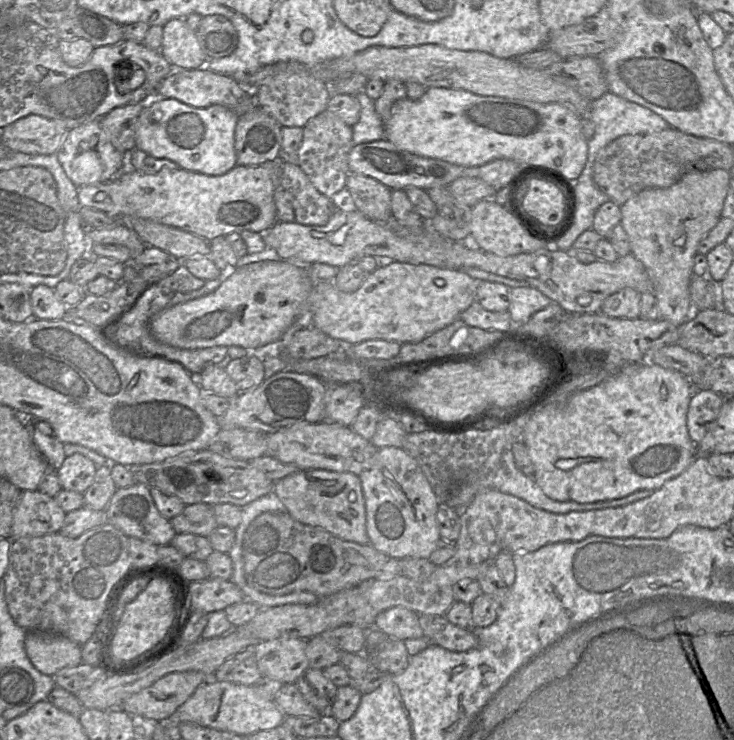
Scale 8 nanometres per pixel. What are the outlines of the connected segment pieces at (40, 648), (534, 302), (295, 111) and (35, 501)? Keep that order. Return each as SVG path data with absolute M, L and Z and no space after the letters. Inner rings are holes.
M29 631L24 646L34 667L49 676L62 668L82 663L81 645L61 634Z
M531 286L511 288L511 303L508 312L514 325L523 325L536 312L551 303L550 298Z
M278 73L264 80L256 88L256 103L277 120L282 127L303 127L308 120L327 108L329 84L309 73Z
M39 490L21 491L13 512L10 540L58 533L65 516L54 497Z

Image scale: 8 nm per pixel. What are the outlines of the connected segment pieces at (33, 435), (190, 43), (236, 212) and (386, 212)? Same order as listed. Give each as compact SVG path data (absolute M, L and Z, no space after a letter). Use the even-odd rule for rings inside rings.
M33 418L25 428L41 458L47 463L50 470L56 472L66 455L63 443L55 436L51 425L44 420Z
M174 18L163 26L160 51L172 67L183 68L185 70L197 69L205 65L207 61L207 57L198 42L196 32L188 27L183 18Z
M280 155L278 160L259 166L236 165L227 173L218 176L205 175L181 168L162 169L156 174L144 174L130 169L126 165L127 169L109 181L79 187L77 197L81 207L101 210L124 222L134 217L152 220L193 233L209 242L218 236L244 230L263 235L276 222L273 195L277 186L277 178L280 178L280 163L284 160L296 164L296 155L284 156L283 159Z
M350 173L345 189L351 197L351 206L368 219L386 222L392 215L391 189L374 178Z

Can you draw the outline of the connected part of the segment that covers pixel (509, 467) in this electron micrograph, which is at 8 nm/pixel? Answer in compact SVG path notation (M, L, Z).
M506 450L502 454L500 467L492 481L492 489L520 498L533 507L554 514L621 507L645 499L654 491L640 490L623 498L598 501L595 503L582 504L574 501L555 501L544 494L533 477L524 474L517 468L510 450Z

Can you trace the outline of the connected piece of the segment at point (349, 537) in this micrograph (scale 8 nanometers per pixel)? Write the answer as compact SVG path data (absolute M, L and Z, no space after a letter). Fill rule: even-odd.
M323 469L298 470L276 481L273 491L298 522L322 528L345 541L369 544L365 500L357 475Z

